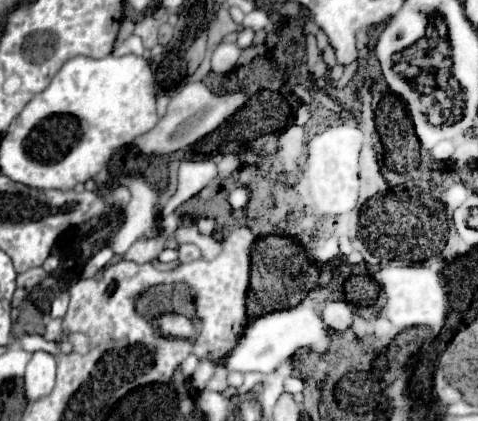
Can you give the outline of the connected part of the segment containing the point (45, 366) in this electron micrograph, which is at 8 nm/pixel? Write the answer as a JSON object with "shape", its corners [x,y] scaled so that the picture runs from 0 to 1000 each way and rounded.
{"shape":[[[73,836],[52,884],[52,950],[65,960],[98,941],[115,917],[115,850],[98,836]]]}

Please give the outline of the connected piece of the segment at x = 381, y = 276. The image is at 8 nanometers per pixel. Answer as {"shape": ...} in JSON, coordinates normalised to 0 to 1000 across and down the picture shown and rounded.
{"shape":[[[793,627],[776,656],[793,670],[801,694],[810,698],[810,727],[801,732],[801,751],[814,760],[822,784],[847,784],[856,774],[893,774],[893,779],[927,779],[939,741],[939,703],[931,689],[931,665],[918,641],[897,632],[843,632],[826,637],[814,627]]]}

